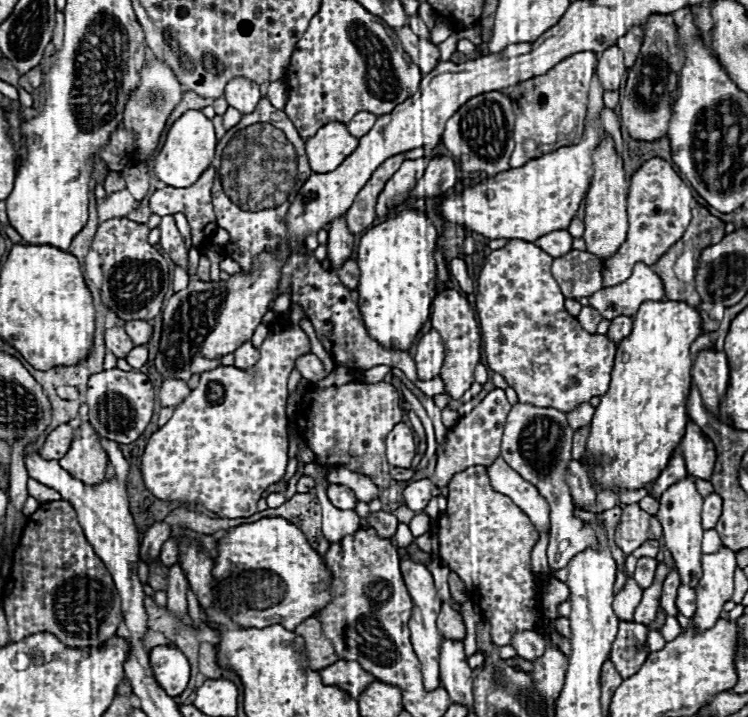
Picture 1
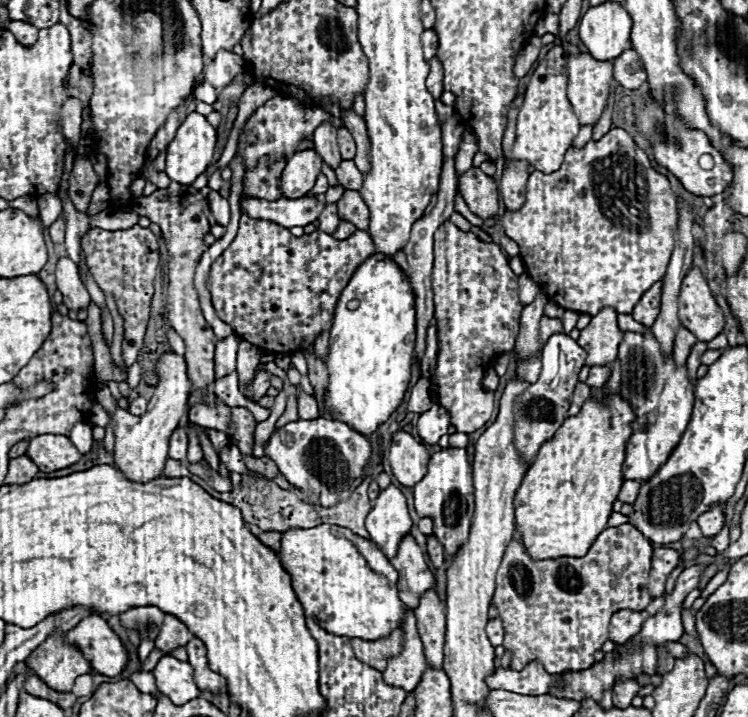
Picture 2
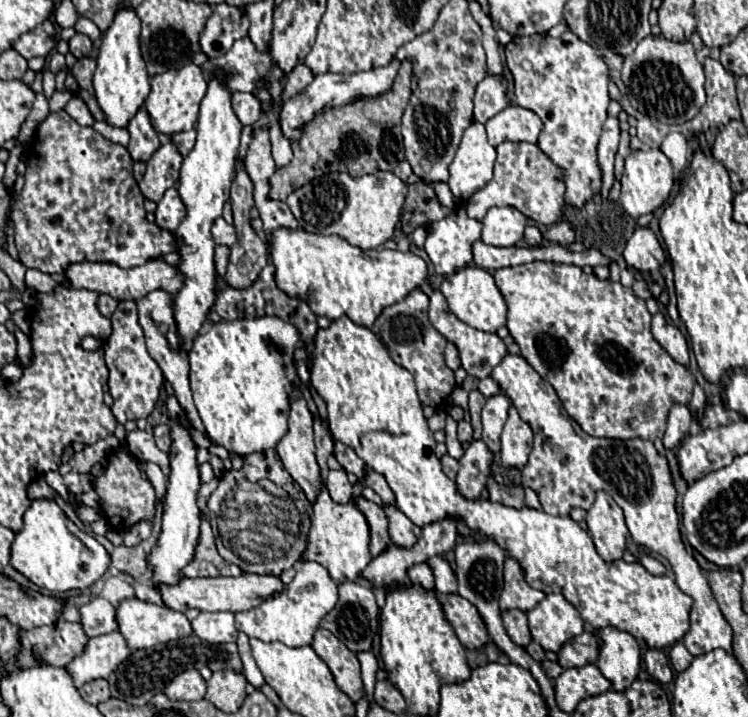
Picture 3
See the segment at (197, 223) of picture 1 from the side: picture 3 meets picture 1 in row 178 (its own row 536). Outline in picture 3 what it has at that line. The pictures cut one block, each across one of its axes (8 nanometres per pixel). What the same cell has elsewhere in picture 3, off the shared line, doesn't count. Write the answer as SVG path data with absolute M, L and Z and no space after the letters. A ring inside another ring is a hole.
M202 512L202 528L200 528L200 536L198 536L198 548L194 552L194 560L190 560L190 564L186 564L186 568L182 568L182 576L210 578L210 576L238 576L238 574L242 574L240 568L234 564L228 564L218 554L218 550L214 546L210 522L206 520L206 514Z

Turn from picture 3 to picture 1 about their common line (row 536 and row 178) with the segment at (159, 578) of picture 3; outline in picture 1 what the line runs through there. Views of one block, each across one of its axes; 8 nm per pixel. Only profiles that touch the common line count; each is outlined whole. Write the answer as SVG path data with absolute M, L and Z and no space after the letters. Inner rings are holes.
M188 110L168 130L166 140L154 160L154 174L168 186L188 188L210 166L214 158L214 148L216 148L216 136L212 122L200 110Z

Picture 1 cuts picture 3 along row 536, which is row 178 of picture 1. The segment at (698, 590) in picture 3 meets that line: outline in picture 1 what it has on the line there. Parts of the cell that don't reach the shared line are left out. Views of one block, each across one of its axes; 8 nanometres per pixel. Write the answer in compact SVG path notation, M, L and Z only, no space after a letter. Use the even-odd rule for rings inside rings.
M652 158L644 162L642 168L630 180L630 190L628 190L630 228L626 242L610 260L604 260L604 288L626 280L636 262L644 262L648 266L656 264L660 256L666 254L668 248L682 238L692 218L690 210L692 210L692 192L682 182L682 178L672 170L672 166L662 158Z

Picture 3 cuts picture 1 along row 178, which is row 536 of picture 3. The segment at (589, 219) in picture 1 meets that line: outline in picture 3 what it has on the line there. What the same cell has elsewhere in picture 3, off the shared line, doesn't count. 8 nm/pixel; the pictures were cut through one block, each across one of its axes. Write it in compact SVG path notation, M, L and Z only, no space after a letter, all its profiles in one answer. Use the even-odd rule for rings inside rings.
M606 492L596 494L596 502L588 510L586 524L598 554L606 562L620 560L626 550L628 528L624 524L622 508L612 500L610 494Z

